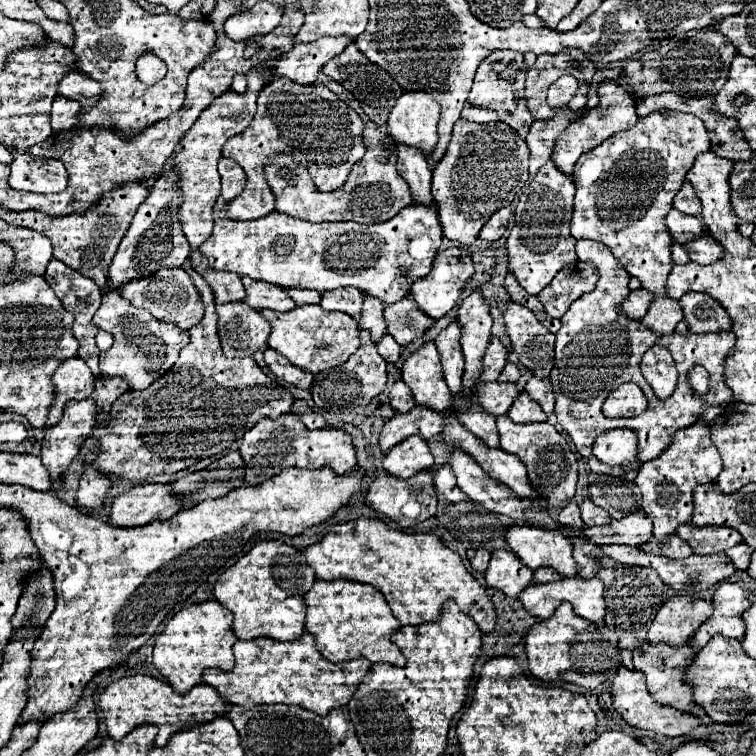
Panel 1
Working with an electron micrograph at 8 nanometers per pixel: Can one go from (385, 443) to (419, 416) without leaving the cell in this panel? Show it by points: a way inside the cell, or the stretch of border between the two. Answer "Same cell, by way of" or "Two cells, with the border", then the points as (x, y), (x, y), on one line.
Same cell, by way of (397, 422)

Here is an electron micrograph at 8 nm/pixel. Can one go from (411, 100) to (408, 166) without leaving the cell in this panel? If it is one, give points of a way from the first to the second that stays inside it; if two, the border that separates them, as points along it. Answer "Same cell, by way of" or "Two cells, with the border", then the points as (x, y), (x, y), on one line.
Two cells, with the border (394, 141), (399, 141), (400, 143), (405, 143), (406, 145), (417, 147), (425, 156), (427, 156)

